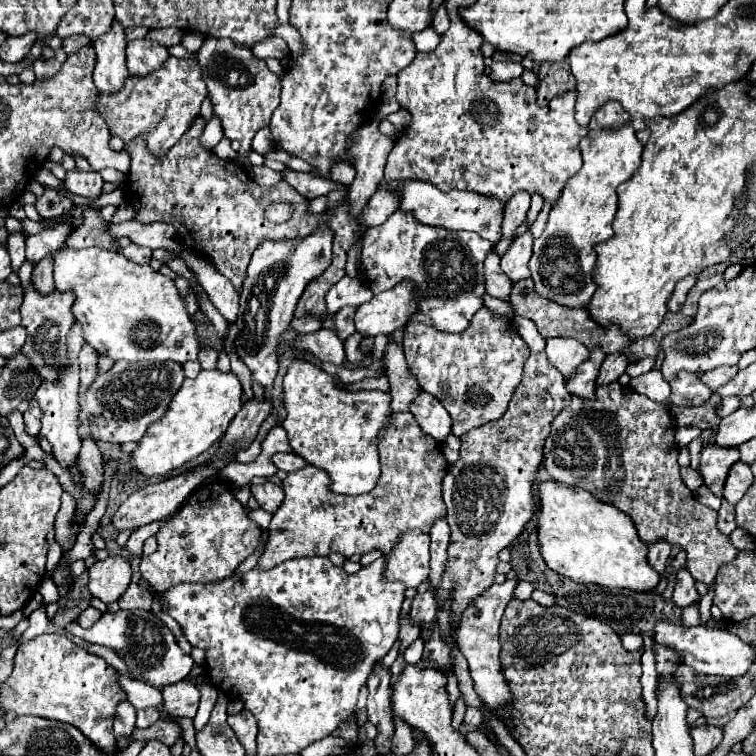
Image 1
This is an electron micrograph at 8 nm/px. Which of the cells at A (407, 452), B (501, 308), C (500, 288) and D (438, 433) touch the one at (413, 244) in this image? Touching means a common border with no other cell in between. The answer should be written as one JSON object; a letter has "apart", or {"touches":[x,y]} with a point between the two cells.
{"A":"apart","B":{"touches":[482,299]},"C":{"touches":[482,269]},"D":"apart"}

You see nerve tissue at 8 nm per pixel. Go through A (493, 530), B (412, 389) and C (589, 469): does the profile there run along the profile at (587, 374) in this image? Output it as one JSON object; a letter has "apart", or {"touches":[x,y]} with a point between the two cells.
{"A":{"touches":[566,388]},"B":"apart","C":{"touches":[586,399]}}

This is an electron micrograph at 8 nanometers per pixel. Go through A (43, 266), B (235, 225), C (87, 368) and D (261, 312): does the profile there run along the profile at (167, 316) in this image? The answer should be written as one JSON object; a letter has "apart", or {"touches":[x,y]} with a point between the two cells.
{"A":{"touches":[53,270]},"B":"apart","C":{"touches":[93,348]},"D":"apart"}

